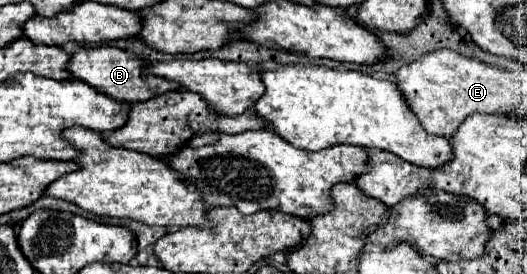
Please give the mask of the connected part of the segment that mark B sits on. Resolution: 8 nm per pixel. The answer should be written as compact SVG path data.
M79 47L67 61L65 69L79 81L85 81L99 93L113 97L115 101L147 101L149 97L161 95L165 91L173 91L173 85L163 77L141 77L143 61L131 51L123 51L117 47Z

